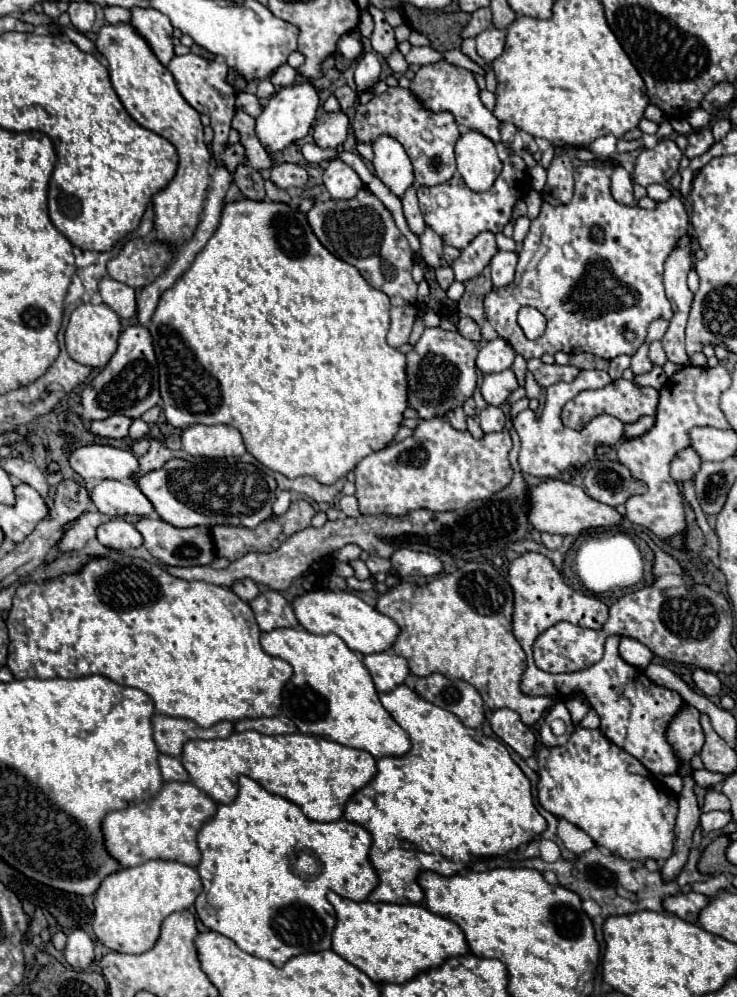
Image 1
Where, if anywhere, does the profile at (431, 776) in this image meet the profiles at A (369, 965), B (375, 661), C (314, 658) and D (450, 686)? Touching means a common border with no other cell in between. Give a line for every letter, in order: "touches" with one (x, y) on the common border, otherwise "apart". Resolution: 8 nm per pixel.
A: touches (393, 903)
B: touches (393, 688)
C: touches (400, 728)
D: touches (443, 708)

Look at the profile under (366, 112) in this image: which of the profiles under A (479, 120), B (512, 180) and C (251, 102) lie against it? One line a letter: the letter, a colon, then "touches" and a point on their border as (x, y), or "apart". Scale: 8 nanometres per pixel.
A: touches (432, 111)
B: touches (437, 184)
C: apart

